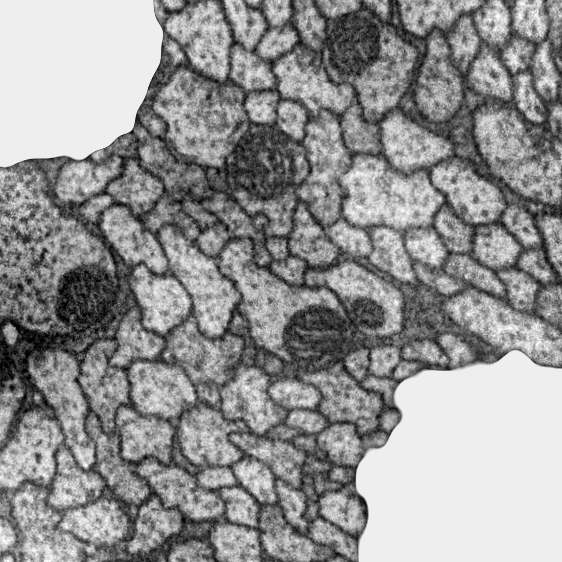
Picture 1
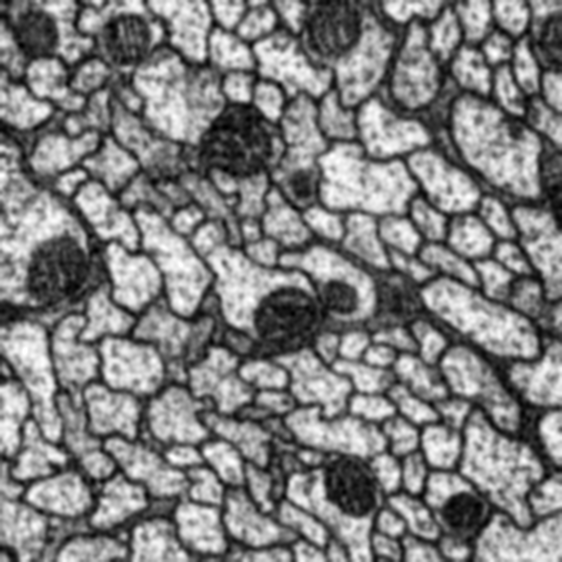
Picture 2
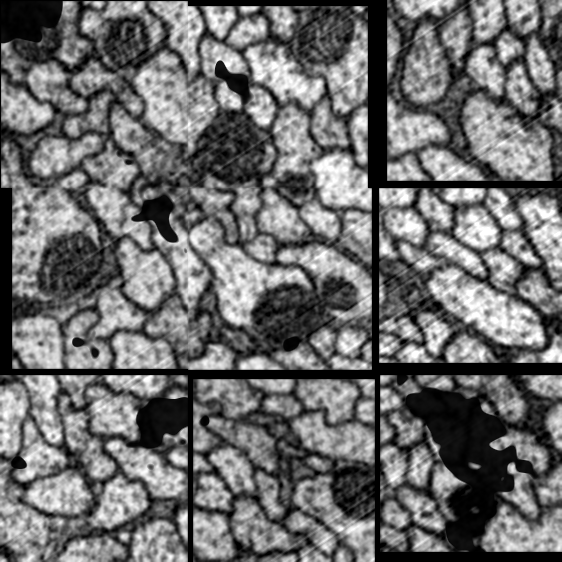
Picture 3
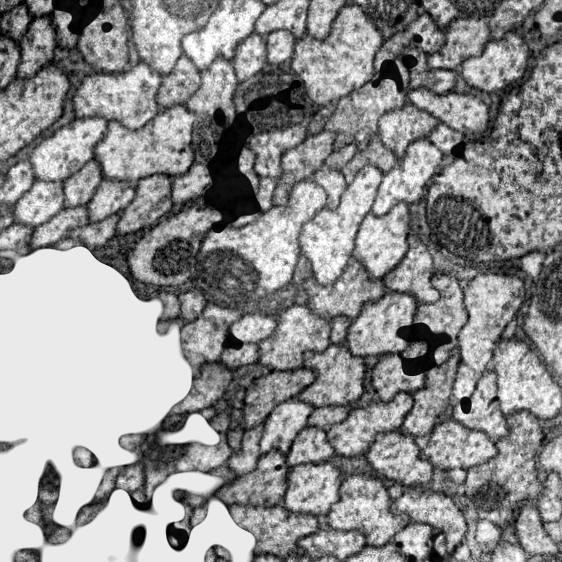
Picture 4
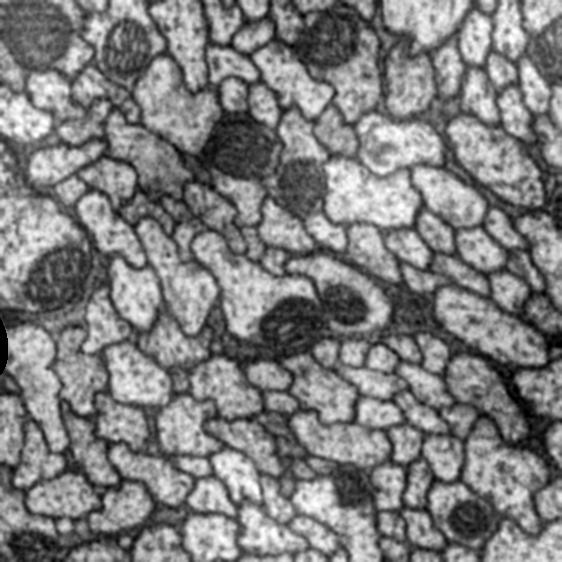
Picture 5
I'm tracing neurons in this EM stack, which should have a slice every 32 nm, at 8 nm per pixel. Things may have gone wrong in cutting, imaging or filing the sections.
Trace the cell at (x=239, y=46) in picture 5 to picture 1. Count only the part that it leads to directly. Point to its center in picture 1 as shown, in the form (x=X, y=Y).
(x=276, y=41)

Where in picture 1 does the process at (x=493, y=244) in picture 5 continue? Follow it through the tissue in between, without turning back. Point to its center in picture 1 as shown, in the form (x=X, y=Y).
(x=493, y=248)

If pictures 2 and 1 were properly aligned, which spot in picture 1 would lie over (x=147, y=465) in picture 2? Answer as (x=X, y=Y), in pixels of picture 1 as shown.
(x=183, y=490)

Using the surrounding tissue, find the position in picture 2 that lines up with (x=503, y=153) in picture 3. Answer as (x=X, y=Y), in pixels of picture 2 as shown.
(x=491, y=160)

